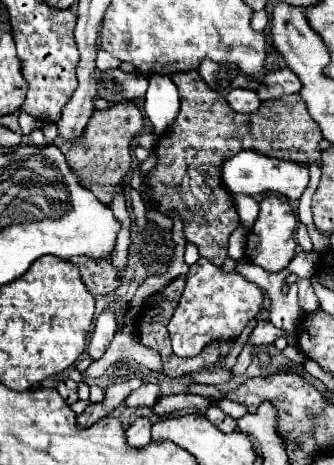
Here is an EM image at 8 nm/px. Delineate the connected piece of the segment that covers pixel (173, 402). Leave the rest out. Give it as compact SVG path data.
M166 395L154 403L152 413L156 417L166 417L166 415L186 409L186 407L198 407L200 411L206 411L210 407L210 403L208 403L208 399L204 399L200 395Z

